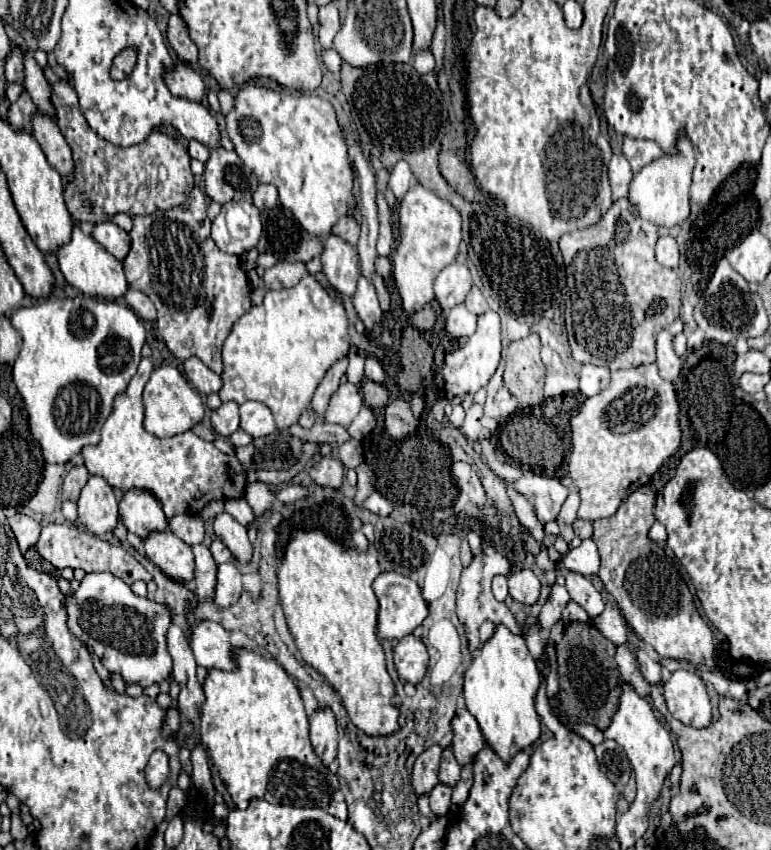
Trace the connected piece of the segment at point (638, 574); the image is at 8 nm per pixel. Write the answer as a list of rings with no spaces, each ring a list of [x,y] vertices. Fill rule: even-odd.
[[[643,486],[629,494],[615,516],[593,522],[593,542],[597,544],[601,556],[599,578],[603,580],[607,592],[611,592],[617,600],[627,624],[645,644],[651,644],[663,658],[703,664],[708,658],[714,658],[716,648],[713,634],[707,622],[701,618],[687,584],[673,568],[671,558],[647,536],[651,524],[655,522],[653,510],[655,492],[649,486]],[[655,564],[661,568],[653,570]]]

